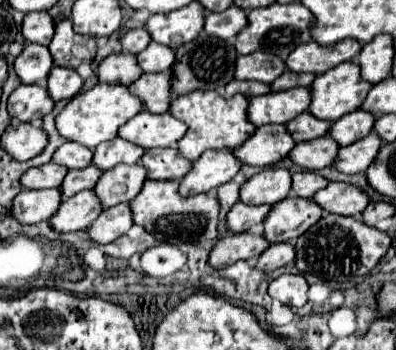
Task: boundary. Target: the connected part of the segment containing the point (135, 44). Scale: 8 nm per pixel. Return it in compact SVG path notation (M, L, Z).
M145 27L129 29L129 31L121 37L121 47L123 47L123 51L137 55L139 51L143 51L143 49L149 45L149 41L151 41L151 37L149 37L149 33L147 33Z

